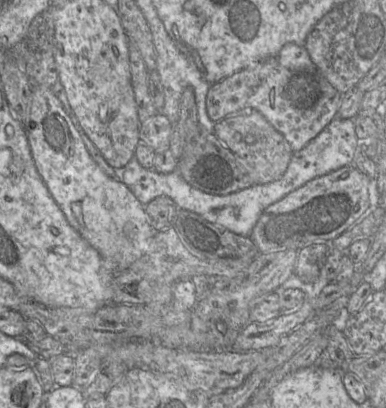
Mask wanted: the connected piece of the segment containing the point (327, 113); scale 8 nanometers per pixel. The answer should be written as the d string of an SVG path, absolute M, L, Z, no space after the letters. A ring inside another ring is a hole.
M287 43L275 56L212 84L207 93L206 107L210 119L215 123L245 109L255 109L284 136L291 150L296 152L305 147L337 116L341 96L342 94L321 75L312 62L305 44Z

